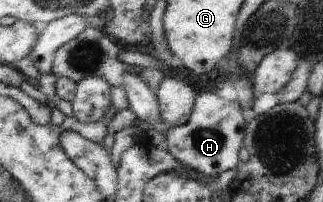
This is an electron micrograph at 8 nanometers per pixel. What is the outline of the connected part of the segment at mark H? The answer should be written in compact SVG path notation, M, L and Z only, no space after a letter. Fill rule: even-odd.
M206 91L198 94L191 120L186 124L172 127L166 132L167 149L188 167L206 176L217 176L224 170L232 170L240 164L240 151L245 144L246 120L243 108L236 101L226 100Z

